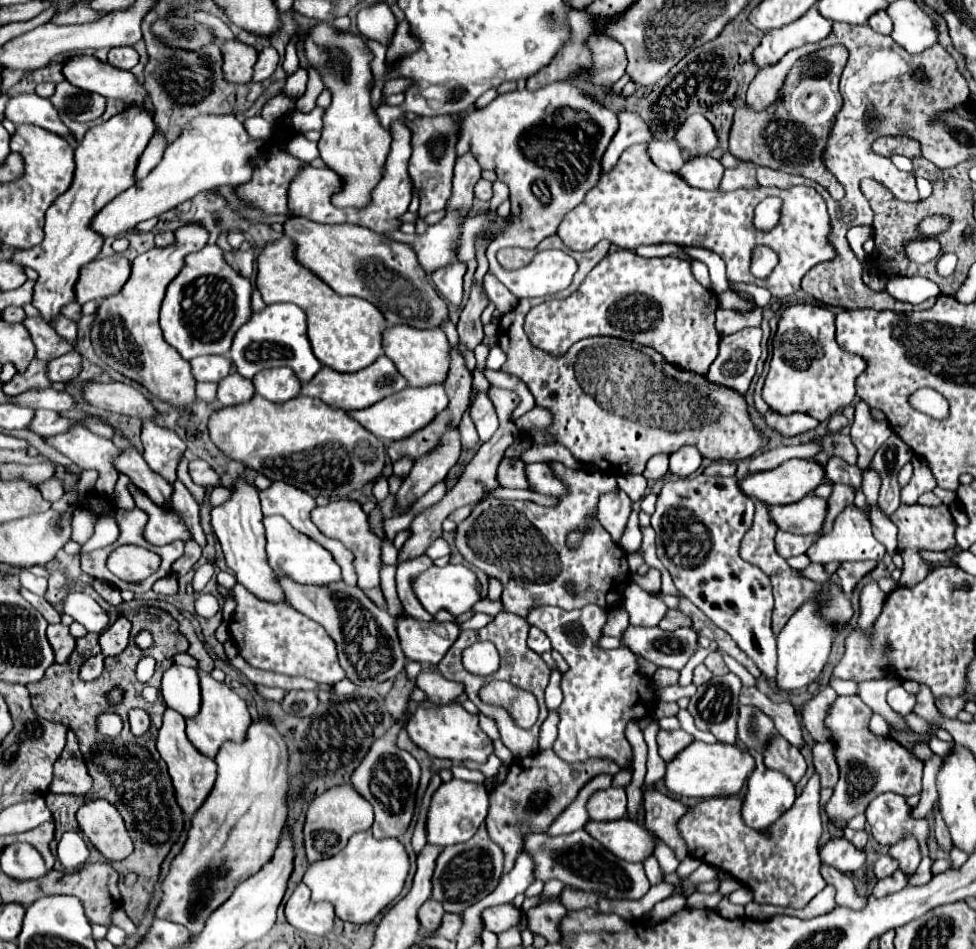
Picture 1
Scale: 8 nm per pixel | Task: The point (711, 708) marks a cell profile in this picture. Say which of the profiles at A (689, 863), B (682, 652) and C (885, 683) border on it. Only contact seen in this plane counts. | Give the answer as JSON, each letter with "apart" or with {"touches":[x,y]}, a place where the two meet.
{"A":"apart","B":"apart","C":"apart"}

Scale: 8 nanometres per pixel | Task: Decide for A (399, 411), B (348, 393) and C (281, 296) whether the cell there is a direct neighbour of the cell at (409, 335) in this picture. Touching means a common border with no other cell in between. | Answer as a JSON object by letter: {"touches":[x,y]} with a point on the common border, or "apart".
{"A":{"touches":[425,385]},"B":{"touches":[396,368]},"C":{"touches":[380,339]}}

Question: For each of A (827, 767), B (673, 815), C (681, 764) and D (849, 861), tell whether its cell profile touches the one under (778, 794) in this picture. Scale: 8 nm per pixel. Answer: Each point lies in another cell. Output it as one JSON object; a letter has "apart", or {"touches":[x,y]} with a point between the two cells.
{"A":"apart","B":"apart","C":{"touches":[753,767]},"D":"apart"}

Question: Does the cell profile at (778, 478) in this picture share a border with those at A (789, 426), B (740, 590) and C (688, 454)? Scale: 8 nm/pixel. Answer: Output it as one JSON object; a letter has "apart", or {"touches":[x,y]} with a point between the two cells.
{"A":"apart","B":{"touches":[743,492]},"C":"apart"}

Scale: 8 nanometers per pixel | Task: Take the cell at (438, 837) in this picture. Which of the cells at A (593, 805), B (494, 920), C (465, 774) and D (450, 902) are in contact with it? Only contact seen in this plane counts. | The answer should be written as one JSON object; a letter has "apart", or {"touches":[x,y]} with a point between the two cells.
{"A":"apart","B":"apart","C":{"touches":[468,780]},"D":{"touches":[466,840]}}

